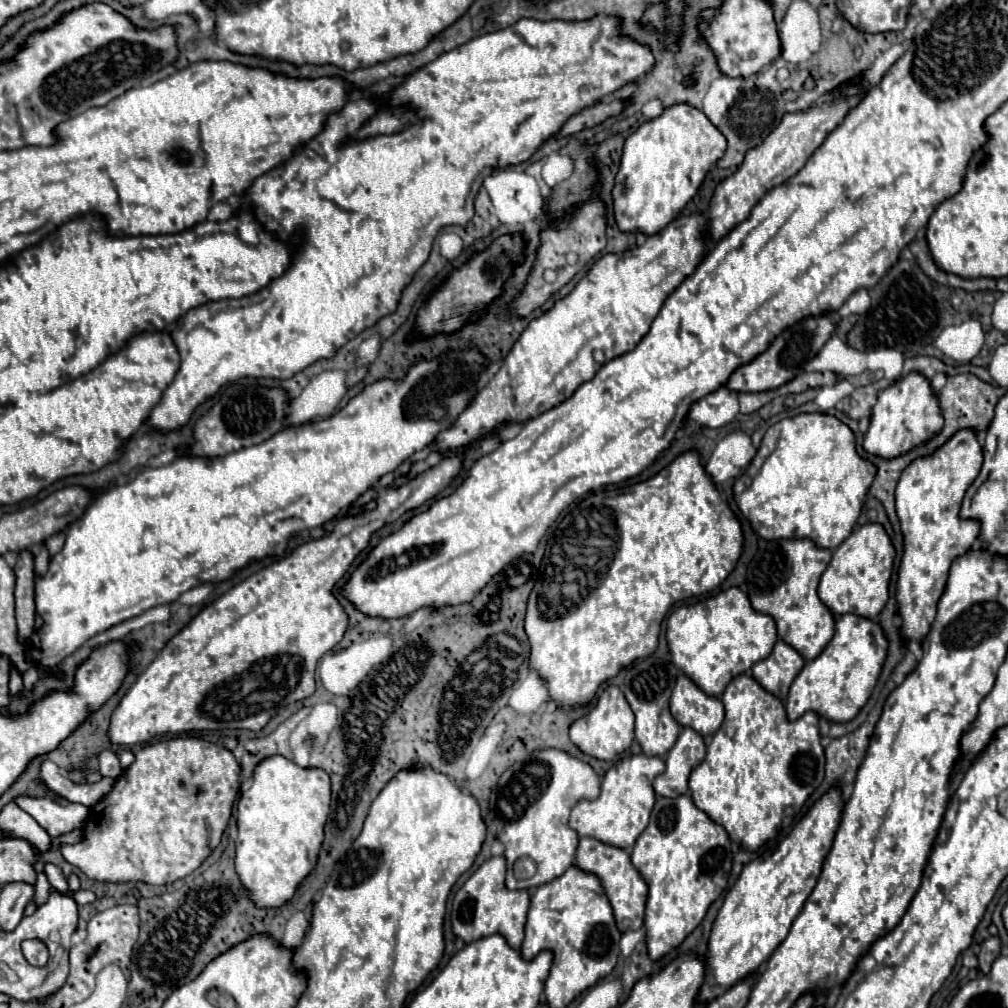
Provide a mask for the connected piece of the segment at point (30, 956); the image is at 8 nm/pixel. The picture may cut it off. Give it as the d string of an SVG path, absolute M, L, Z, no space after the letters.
M25 940L21 942L21 950L27 962L33 966L45 966L45 962L49 960L49 950L41 940Z

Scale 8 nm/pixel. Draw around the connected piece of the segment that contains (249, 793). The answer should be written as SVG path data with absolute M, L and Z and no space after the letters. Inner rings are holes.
M273 756L263 760L255 774L253 784L249 790L243 792L239 806L237 806L237 856L235 856L235 870L241 878L245 890L249 890L249 898L257 902L261 908L279 908L295 894L301 880L315 868L317 854L321 850L321 842L325 838L323 826L329 816L331 804L331 784L329 776L319 768L301 768L295 762Z

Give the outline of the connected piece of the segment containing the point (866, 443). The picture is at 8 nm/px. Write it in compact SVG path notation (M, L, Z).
M911 372L879 394L877 404L871 412L871 424L863 440L863 450L881 458L897 458L933 438L933 434L941 430L941 422L943 416L939 400L931 390L929 380L917 372Z

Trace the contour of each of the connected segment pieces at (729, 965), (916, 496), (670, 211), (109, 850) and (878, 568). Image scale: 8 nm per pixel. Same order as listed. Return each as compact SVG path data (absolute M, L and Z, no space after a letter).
M829 790L771 854L763 854L743 868L741 876L727 892L711 928L705 954L705 982L697 996L699 1004L711 1002L743 978L755 974L769 954L773 954L773 950L785 940L793 918L797 918L801 906L817 884L825 854L829 852L833 834L839 826L841 806L841 790Z
M959 430L933 456L915 460L897 484L895 504L903 532L903 558L897 570L897 610L903 620L901 642L923 642L931 630L937 602L945 590L945 578L953 558L969 552L977 542L979 524L961 520L959 508L965 490L973 484L983 462L983 450L973 430Z
M675 104L645 124L641 124L623 148L621 166L611 192L613 214L621 232L657 234L661 226L673 222L685 204L697 194L709 168L723 156L725 136L711 120L689 104Z
M175 738L175 740L163 740L163 742L157 742L153 746L145 746L141 748L139 752L135 752L135 762L117 778L113 790L101 800L97 802L93 808L91 808L91 816L87 820L87 824L83 826L83 842L79 844L63 844L61 846L61 854L65 856L67 862L71 862L73 866L77 866L87 878L93 878L93 880L99 880L99 882L147 882L147 884L171 884L179 878L185 878L189 876L195 868L201 866L201 862L217 848L217 844L221 842L221 834L231 818L231 810L233 810L233 802L237 798L237 792L239 792L239 774L241 774L241 768L239 768L239 762L235 760L233 752L227 750L225 746L219 746L219 744L209 744L201 738Z
M881 524L857 526L849 538L835 548L833 558L819 582L819 598L833 616L857 614L861 618L875 618L889 598L889 578L893 572L895 548Z

